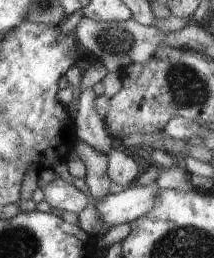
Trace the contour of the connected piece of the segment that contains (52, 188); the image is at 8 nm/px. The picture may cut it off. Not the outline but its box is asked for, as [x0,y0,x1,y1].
[42,178,87,213]

